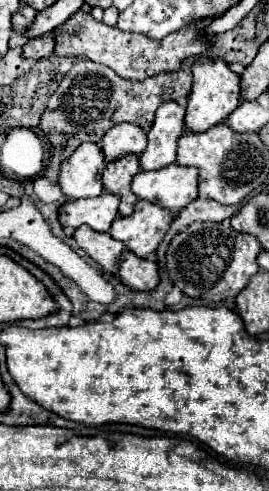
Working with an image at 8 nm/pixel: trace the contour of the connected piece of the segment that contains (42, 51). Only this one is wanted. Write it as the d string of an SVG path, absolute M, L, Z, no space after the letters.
M51 34L43 36L43 38L35 38L35 40L29 40L21 50L25 58L33 58L33 60L39 60L39 58L47 58L51 52L53 52L53 46L55 46L55 40L51 38Z

